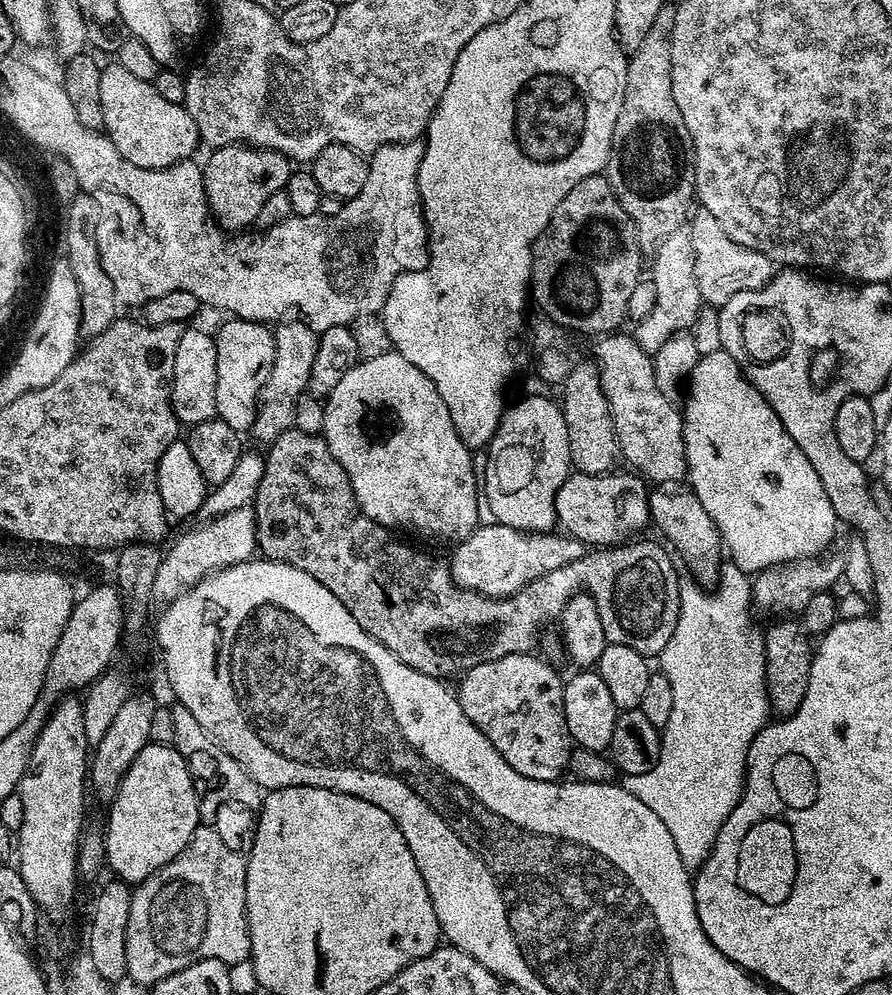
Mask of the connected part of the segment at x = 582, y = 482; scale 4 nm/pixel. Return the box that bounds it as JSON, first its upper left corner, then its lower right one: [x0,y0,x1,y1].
[556,470,650,546]

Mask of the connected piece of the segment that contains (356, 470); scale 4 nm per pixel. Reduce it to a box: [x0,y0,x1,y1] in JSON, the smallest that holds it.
[323,350,482,542]

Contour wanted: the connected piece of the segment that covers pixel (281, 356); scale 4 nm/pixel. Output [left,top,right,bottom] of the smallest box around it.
[250,318,318,442]

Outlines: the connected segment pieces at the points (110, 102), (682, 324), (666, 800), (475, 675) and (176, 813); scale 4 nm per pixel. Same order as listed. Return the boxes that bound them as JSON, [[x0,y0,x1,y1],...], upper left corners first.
[[99,62,201,168],[634,230,702,354],[626,706,759,870],[458,652,574,782],[106,742,201,886]]

